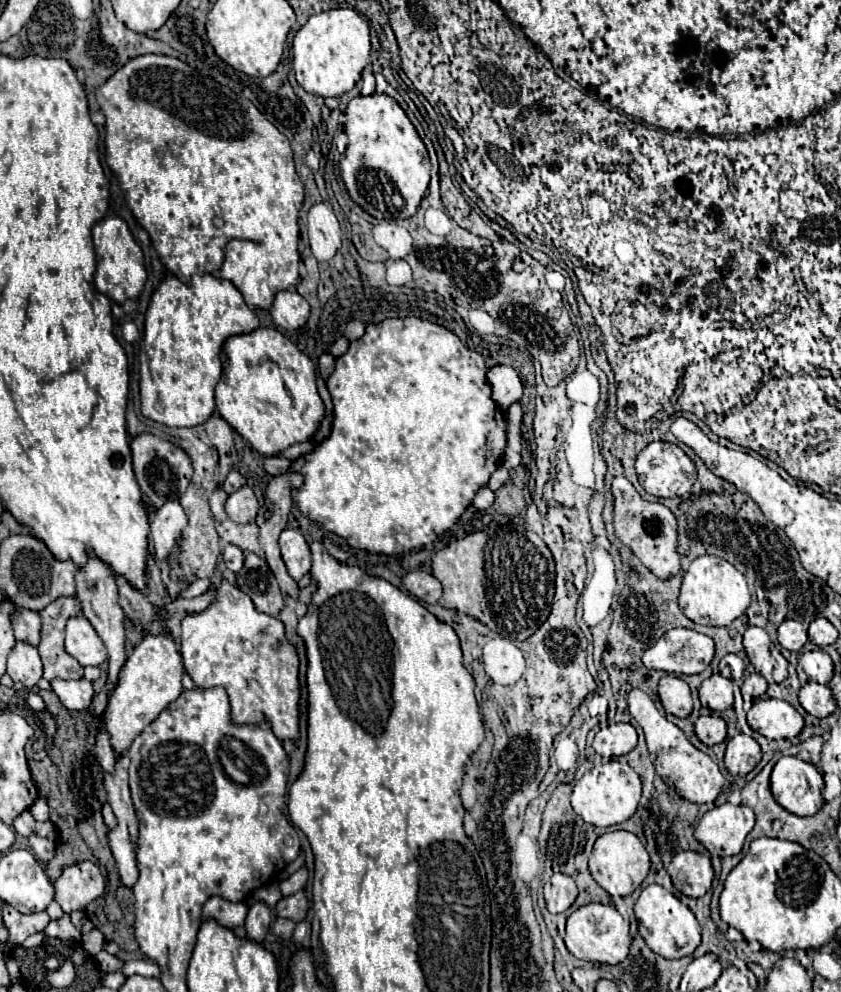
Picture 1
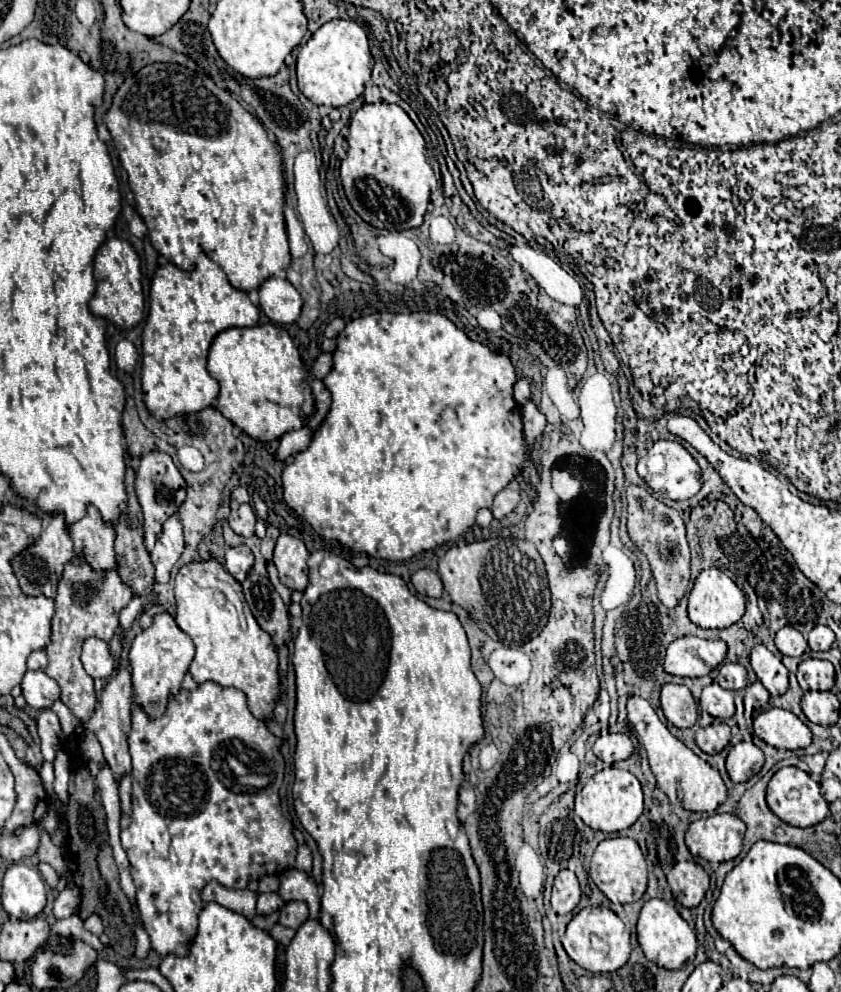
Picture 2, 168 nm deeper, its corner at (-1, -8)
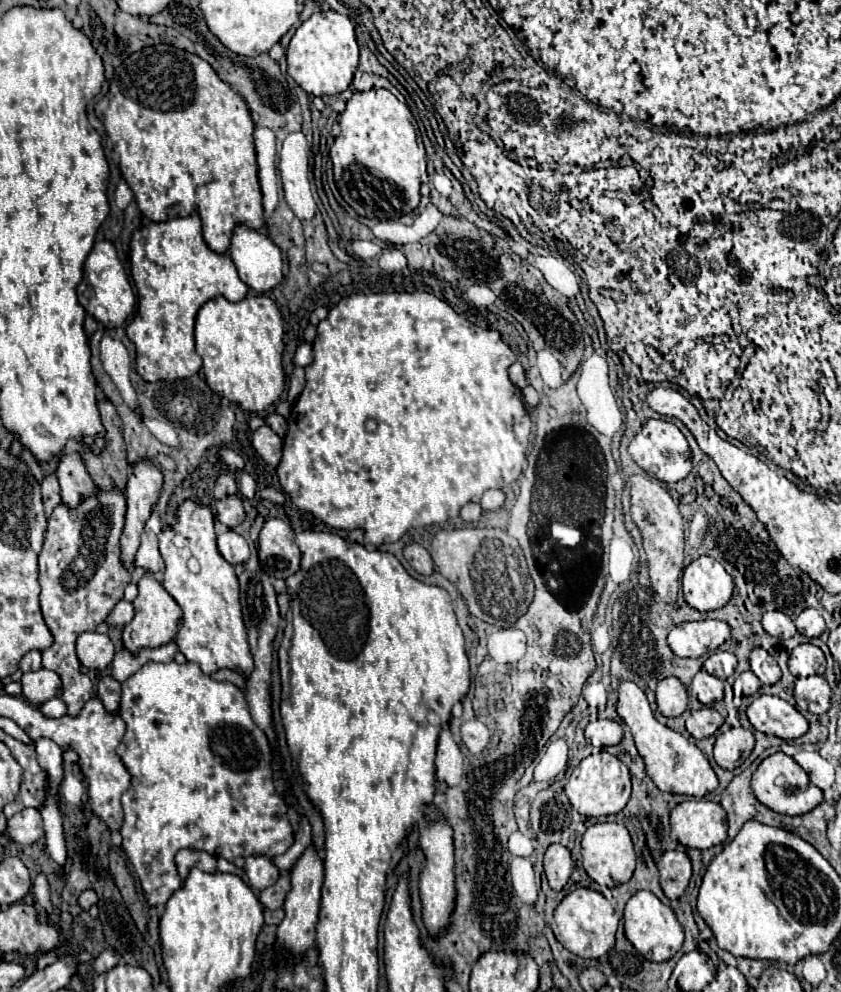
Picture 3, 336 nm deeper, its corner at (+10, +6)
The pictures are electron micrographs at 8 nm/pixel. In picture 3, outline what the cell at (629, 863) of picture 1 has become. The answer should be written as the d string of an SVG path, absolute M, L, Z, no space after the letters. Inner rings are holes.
M603 822L603 824L593 824L587 828L581 840L581 864L585 872L599 884L607 888L615 888L619 884L625 884L631 880L633 870L635 870L635 850L631 836L623 824L617 822Z

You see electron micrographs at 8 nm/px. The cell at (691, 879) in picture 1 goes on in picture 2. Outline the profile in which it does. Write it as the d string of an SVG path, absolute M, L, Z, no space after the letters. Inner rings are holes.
M676 862L674 868L668 872L668 884L676 902L686 908L694 908L702 902L710 886L710 876L696 862Z

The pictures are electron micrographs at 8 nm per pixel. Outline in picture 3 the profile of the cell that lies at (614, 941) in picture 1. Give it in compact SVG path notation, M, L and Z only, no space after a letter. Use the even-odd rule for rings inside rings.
M577 888L569 892L555 908L553 934L569 952L581 958L599 958L615 946L617 922L619 922L619 916L615 914L611 902L601 892L589 890L589 888Z

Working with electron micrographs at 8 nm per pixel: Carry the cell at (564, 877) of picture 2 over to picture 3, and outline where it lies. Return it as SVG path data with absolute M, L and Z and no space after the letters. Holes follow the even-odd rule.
M549 846L547 852L545 852L545 860L543 860L543 866L545 866L545 874L547 874L547 880L549 880L549 886L553 890L561 890L571 872L573 872L573 860L571 860L571 852L565 848L565 846Z

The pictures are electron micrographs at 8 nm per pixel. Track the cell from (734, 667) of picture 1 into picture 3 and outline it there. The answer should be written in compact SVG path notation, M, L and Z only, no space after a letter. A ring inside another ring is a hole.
M721 650L715 652L715 654L711 654L711 656L703 662L703 668L705 668L709 674L721 678L721 680L727 680L727 678L733 674L735 666L737 666L737 658L735 658L731 652L721 652Z

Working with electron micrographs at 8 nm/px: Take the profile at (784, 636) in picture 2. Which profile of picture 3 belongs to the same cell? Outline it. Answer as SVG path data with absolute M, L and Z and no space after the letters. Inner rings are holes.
M779 610L767 612L763 616L763 628L765 628L767 634L777 636L777 638L791 638L797 632L793 620L787 614L779 612Z

